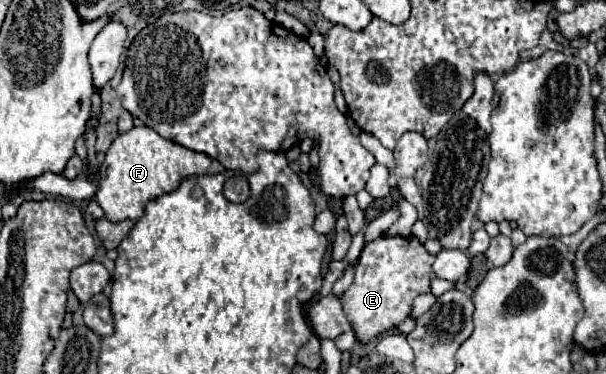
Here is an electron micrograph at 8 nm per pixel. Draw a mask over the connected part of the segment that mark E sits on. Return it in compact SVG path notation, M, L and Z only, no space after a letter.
M380 236L368 246L364 246L360 254L360 266L354 274L354 282L342 296L344 314L360 342L370 342L370 338L374 338L376 334L396 328L410 316L412 300L418 294L430 292L430 280L434 278L432 262L434 256L428 254L414 236Z

